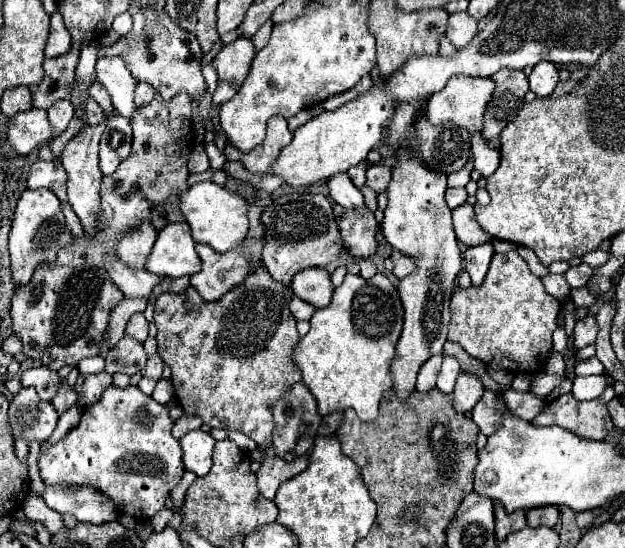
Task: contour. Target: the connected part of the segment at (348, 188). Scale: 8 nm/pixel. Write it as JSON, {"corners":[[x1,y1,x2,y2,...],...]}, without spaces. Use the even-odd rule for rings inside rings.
{"corners":[[337,173,337,175,333,175,333,177,327,181,327,185,329,185,329,195,331,195,331,199,333,199,335,203,339,203,341,207,351,209,351,211,365,207,361,191,353,185,353,181,349,181,347,173]]}

